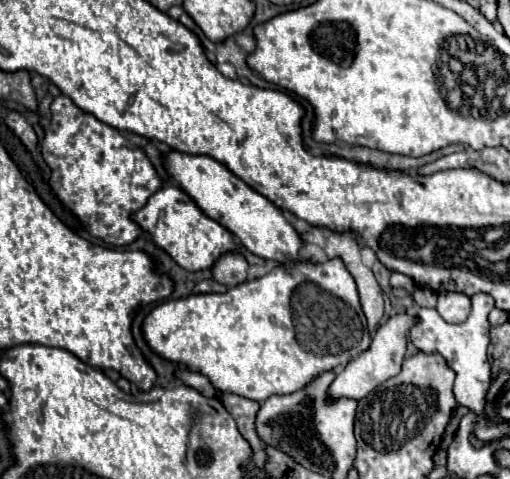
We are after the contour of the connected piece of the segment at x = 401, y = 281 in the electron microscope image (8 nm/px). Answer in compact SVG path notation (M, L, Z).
M392 272L390 277L390 285L393 288L403 288L410 294L413 294L416 290L416 284L414 281L408 276L398 272Z

